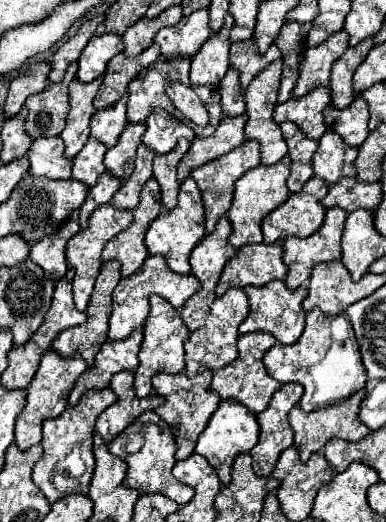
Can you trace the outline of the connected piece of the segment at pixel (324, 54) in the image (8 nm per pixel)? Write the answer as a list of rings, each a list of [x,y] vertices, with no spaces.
[[[340,30],[332,38],[328,38],[324,44],[308,48],[300,64],[300,80],[294,88],[294,98],[300,98],[314,88],[328,86],[332,64],[348,50],[348,46],[350,46],[348,34]]]

